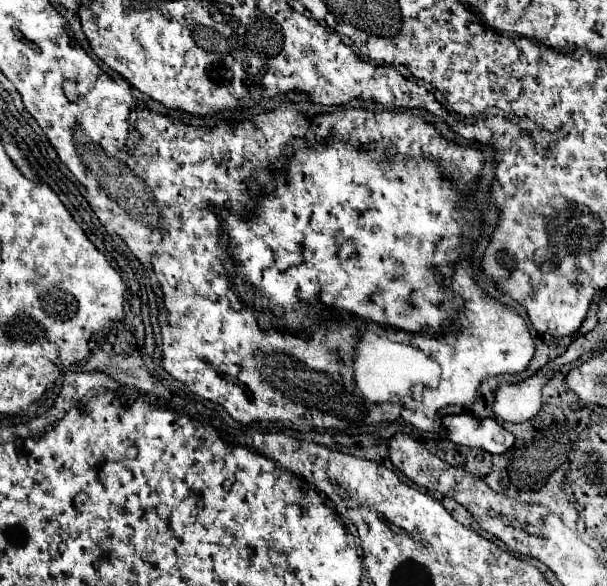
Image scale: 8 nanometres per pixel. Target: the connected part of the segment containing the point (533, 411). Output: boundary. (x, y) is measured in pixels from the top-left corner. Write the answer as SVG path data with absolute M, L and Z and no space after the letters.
M550 367L540 369L530 379L518 385L500 385L496 389L494 399L494 413L502 421L510 423L524 423L536 417L542 411L542 389L554 377Z

